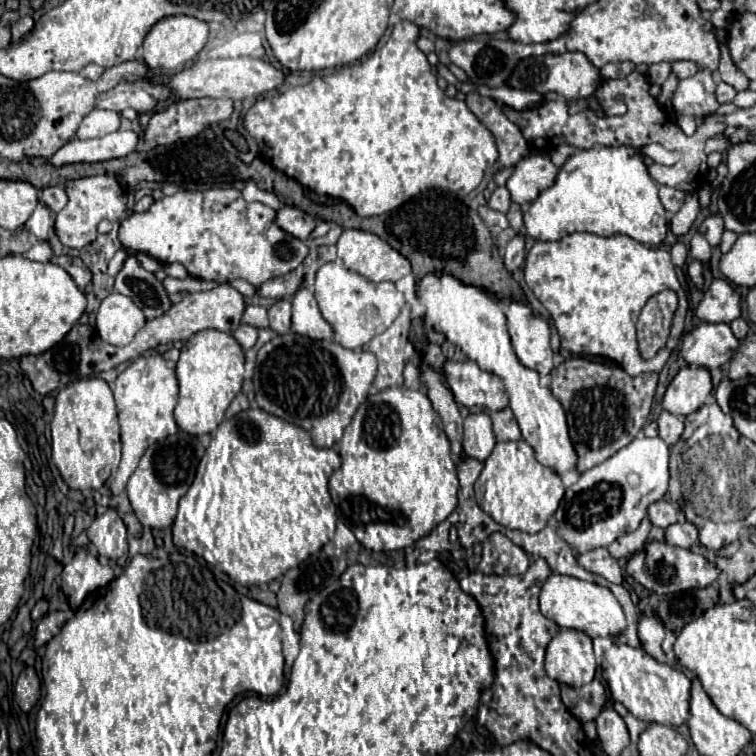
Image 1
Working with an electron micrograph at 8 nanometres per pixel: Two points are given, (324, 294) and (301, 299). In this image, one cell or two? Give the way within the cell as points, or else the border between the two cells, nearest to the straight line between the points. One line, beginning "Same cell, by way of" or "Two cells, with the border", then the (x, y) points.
Two cells, with the border (312, 290), (315, 295), (315, 300), (317, 301), (319, 310), (323, 315), (323, 318), (331, 325), (333, 337)

